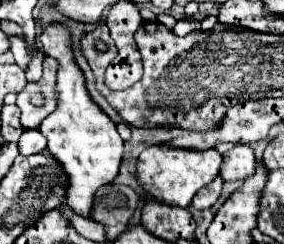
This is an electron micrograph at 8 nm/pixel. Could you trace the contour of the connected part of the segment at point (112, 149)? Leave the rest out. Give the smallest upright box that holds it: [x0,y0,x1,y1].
[39,23,123,215]

